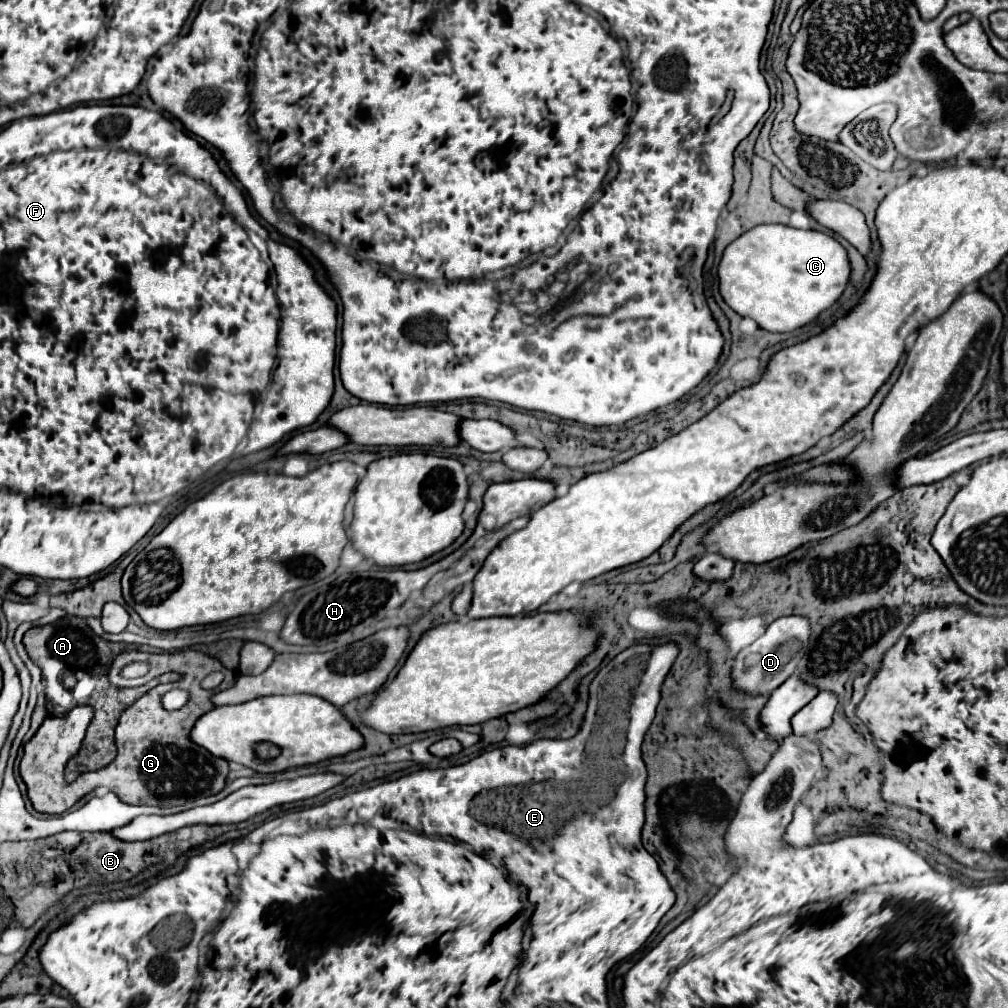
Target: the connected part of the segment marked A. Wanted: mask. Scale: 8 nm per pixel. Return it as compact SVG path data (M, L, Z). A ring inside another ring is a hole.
M65 616L55 624L31 628L23 636L23 646L25 646L27 654L29 654L29 658L33 660L33 664L37 664L41 668L41 678L43 678L43 686L45 686L45 694L47 694L47 712L51 716L63 716L63 714L67 714L69 710L73 710L75 706L81 706L81 704L87 704L87 706L93 708L93 720L87 726L81 750L77 752L77 756L73 756L67 762L67 768L65 768L65 778L69 782L73 782L83 772L103 768L105 764L109 764L115 758L115 742L113 742L115 726L117 726L119 714L129 704L133 704L135 700L158 684L174 682L181 678L180 673L170 672L152 679L150 683L147 683L147 686L115 688L109 682L107 674L105 674L105 664L107 664L107 672L109 672L111 660L121 650L123 652L131 650L131 646L105 642L103 638L95 636L93 630L91 630L91 644L89 644L89 626L85 624L83 618L77 618L77 616ZM67 670L73 672L73 676L77 678L77 684L75 684L73 690L65 690L63 684L61 684L61 676Z

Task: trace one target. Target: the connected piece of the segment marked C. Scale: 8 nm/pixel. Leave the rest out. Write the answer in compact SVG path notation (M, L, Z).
M757 226L733 240L719 262L719 292L739 316L753 318L763 330L791 332L815 320L849 282L847 250L831 236L791 226Z

